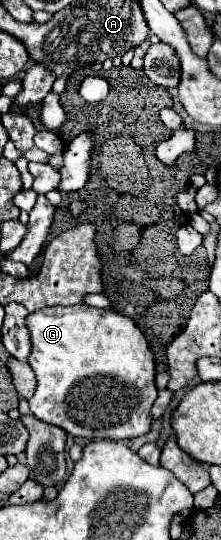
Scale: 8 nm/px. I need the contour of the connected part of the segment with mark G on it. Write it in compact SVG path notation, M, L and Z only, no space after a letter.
M86 304L76 306L50 306L26 316L30 330L32 350L28 364L36 372L36 392L30 398L30 410L42 422L60 426L70 436L78 438L104 438L126 440L142 436L150 430L150 408L158 396L154 386L154 358L140 328L114 310L90 308Z

